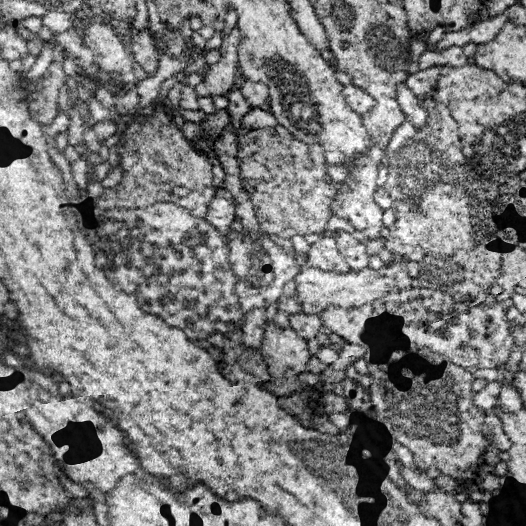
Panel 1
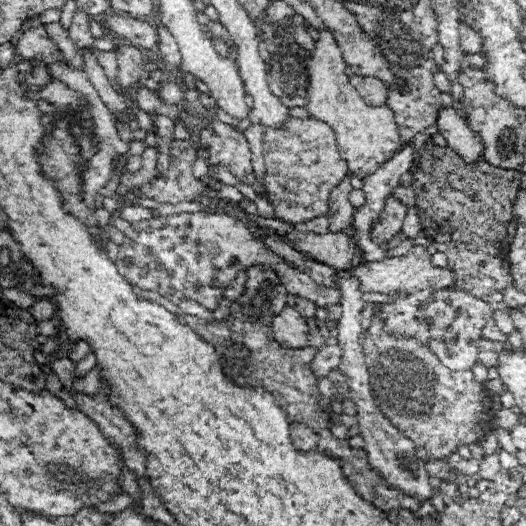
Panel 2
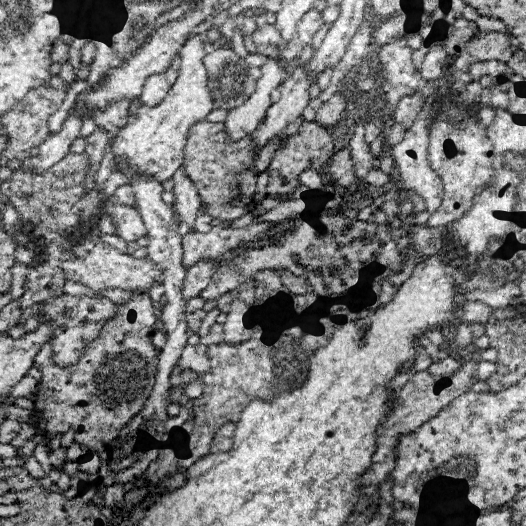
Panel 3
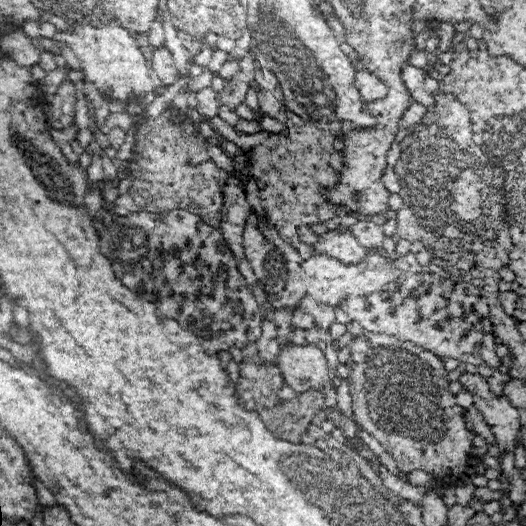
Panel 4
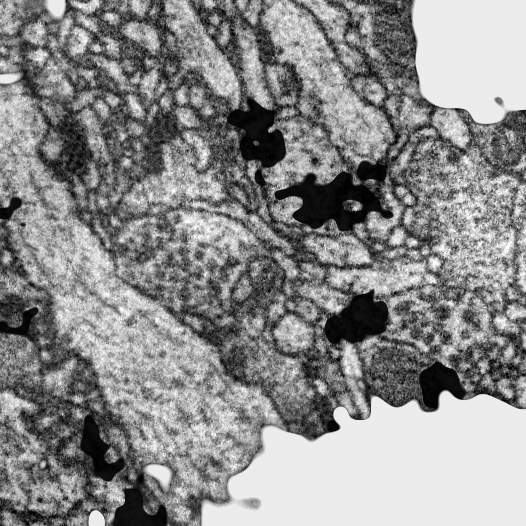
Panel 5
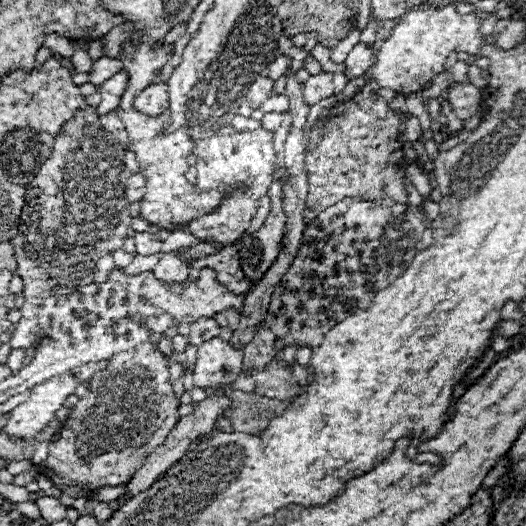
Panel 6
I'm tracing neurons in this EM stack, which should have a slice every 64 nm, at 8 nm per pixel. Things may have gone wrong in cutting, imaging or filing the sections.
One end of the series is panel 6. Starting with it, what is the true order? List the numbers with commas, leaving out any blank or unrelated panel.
6, 4, 1, 5, 2, 3

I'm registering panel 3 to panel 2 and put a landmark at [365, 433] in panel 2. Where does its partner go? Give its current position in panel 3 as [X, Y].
[160, 433]

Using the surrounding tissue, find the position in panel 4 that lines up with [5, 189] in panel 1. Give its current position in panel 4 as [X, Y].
[21, 196]

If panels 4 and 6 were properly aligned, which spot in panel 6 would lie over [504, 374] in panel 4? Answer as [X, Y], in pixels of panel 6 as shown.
[19, 385]

